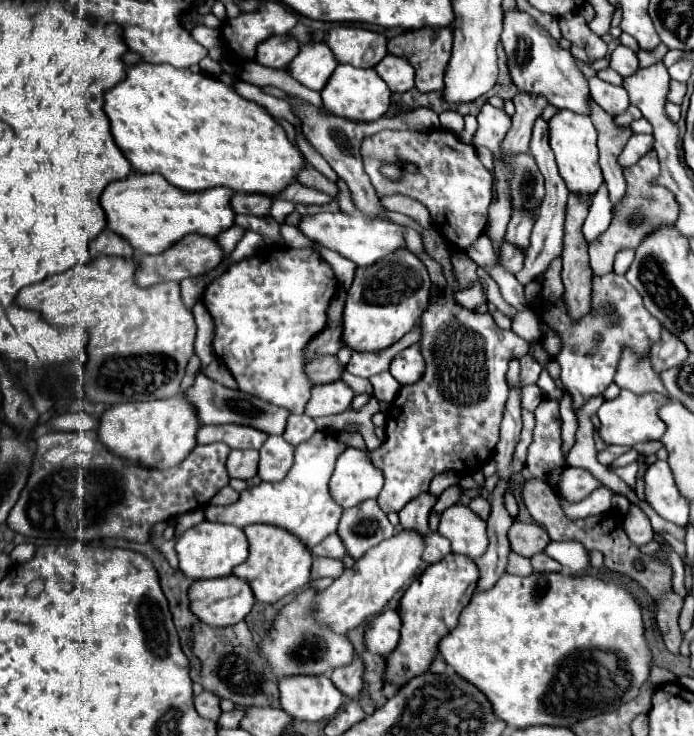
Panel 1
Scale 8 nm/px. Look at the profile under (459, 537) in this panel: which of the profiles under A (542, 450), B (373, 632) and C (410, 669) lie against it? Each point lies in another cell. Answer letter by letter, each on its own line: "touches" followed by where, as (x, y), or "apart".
A: apart
B: apart
C: touches (462, 554)

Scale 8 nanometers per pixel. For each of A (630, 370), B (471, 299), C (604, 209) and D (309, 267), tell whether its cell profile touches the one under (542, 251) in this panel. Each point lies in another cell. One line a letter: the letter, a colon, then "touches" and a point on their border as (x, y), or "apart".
A: apart
B: apart
C: apart
D: apart

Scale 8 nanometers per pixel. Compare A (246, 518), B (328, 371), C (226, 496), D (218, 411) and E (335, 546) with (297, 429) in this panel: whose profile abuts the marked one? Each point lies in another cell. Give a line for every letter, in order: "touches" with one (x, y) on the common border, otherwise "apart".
A: touches (306, 439)
B: apart
C: apart
D: touches (285, 424)
E: apart

